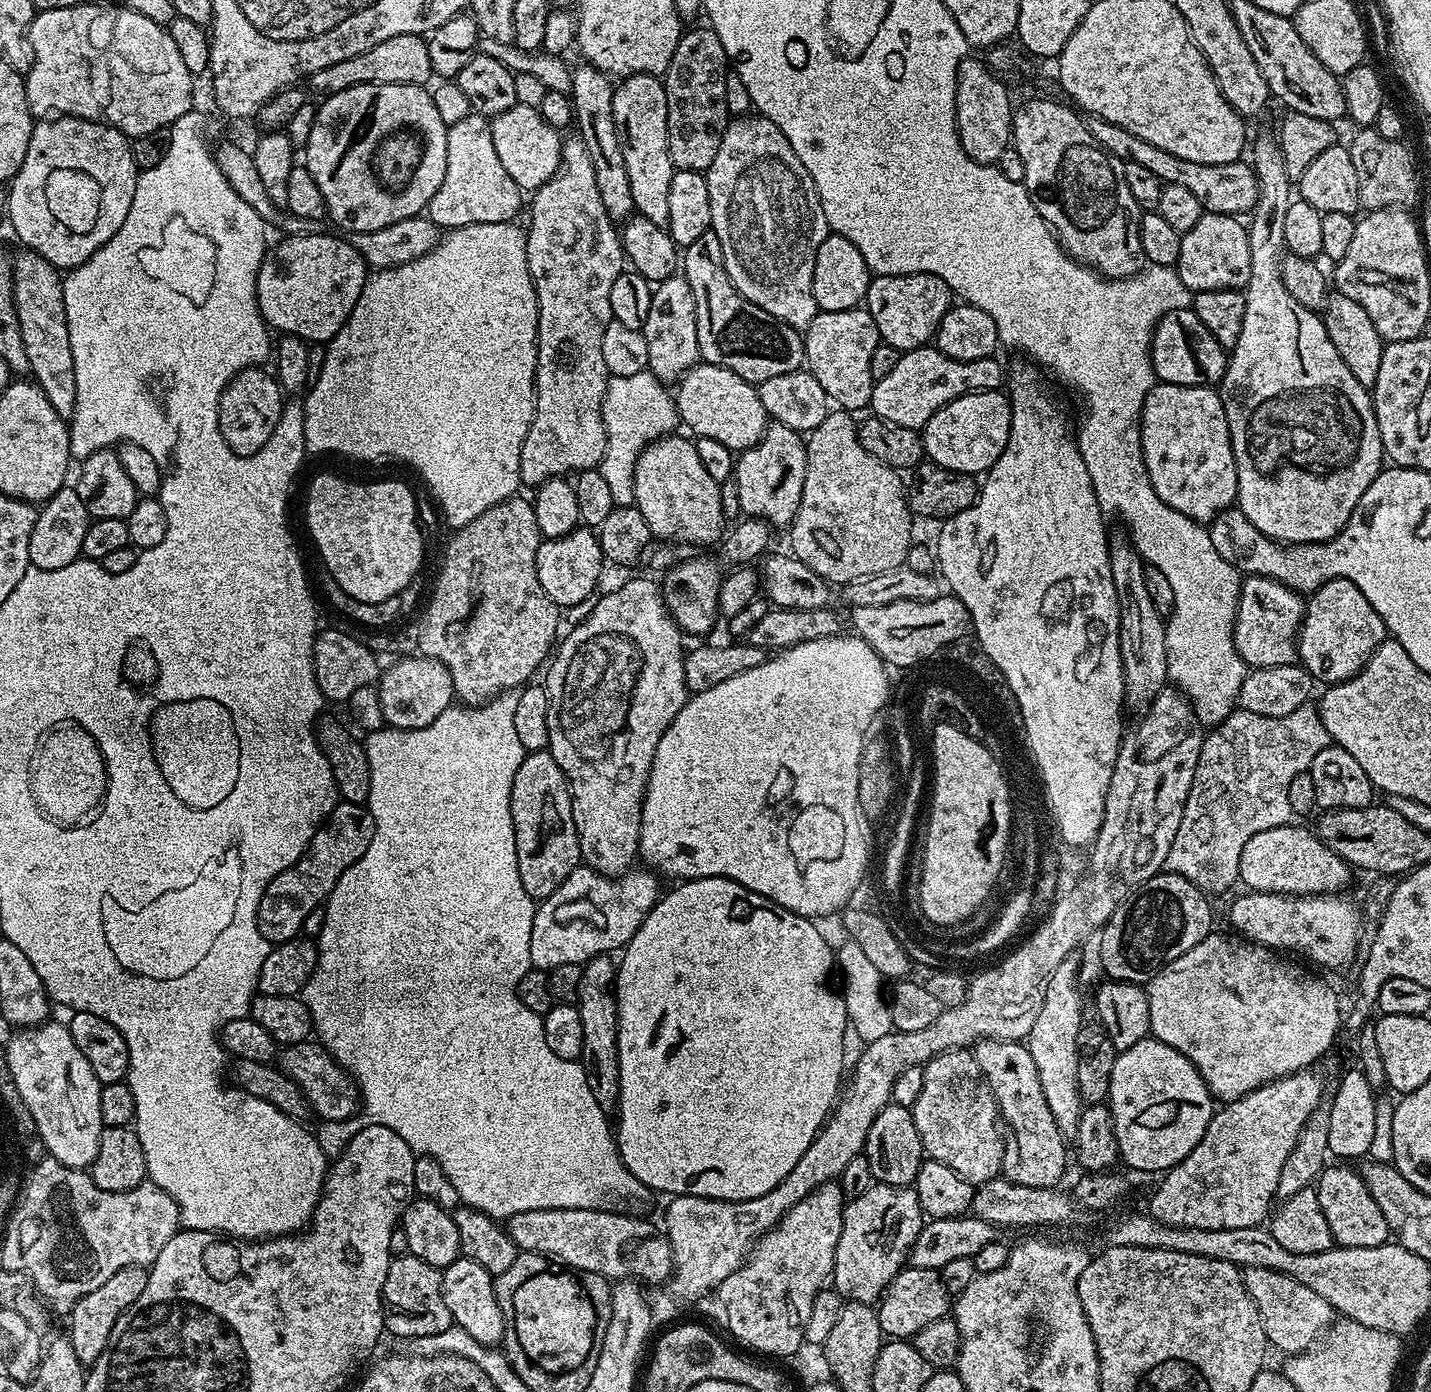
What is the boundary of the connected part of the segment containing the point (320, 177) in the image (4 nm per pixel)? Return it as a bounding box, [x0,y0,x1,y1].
[302,84,448,234]

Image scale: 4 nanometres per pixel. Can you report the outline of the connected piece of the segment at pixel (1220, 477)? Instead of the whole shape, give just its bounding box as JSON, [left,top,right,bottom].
[1140,383,1238,522]

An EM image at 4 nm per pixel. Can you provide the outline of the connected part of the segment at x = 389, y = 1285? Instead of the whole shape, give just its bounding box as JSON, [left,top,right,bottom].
[384,1254,454,1342]

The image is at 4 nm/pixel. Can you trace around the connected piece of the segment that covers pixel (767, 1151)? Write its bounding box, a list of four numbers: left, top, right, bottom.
[614,876,850,1200]

